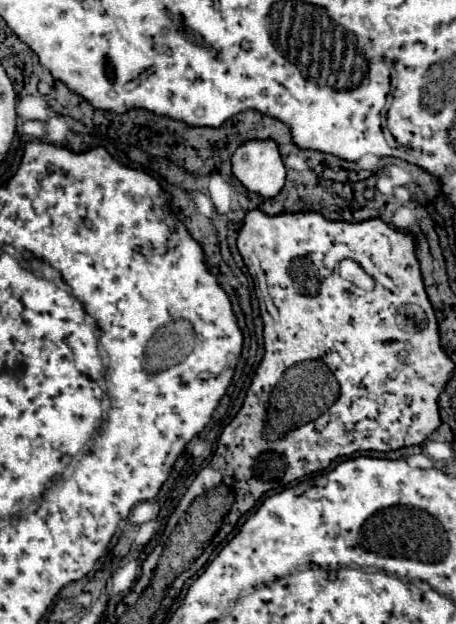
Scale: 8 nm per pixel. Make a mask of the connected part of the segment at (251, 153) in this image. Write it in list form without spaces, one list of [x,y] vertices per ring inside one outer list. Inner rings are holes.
[[[247,140],[243,142],[233,158],[235,178],[251,192],[265,198],[277,196],[285,184],[285,164],[281,160],[279,146],[275,140]]]

